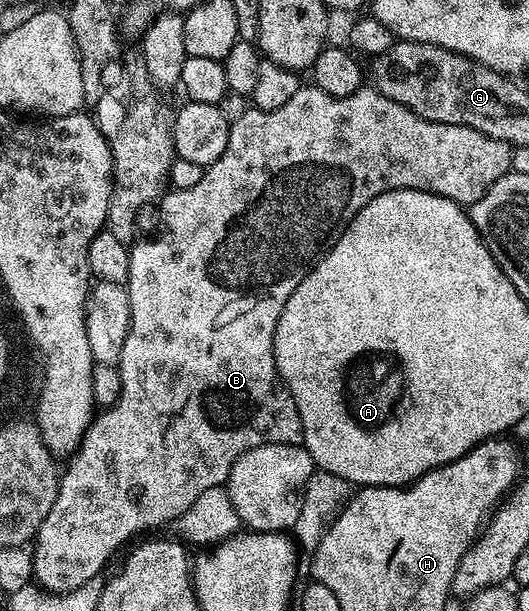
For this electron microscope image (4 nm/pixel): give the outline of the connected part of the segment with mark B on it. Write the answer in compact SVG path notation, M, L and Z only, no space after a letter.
M302 86L298 94L294 94L286 106L278 106L278 110L267 112L252 106L246 114L242 114L242 118L231 121L226 150L222 150L222 158L205 167L202 182L198 182L198 186L190 186L190 190L177 188L165 191L159 201L164 233L157 240L144 240L141 244L136 242L131 245L130 274L126 285L130 294L130 330L126 334L126 346L122 348L118 365L122 394L117 404L103 409L93 419L80 447L67 461L68 469L65 472L63 469L60 492L54 498L54 506L50 506L50 514L46 514L42 526L37 530L32 548L35 583L48 594L78 590L78 586L101 575L100 571L107 566L108 559L131 536L148 532L151 528L160 528L163 524L171 525L179 516L186 514L194 502L198 502L198 494L224 486L231 467L240 455L264 443L303 445L304 431L300 415L274 362L274 330L286 302L290 302L290 294L298 290L298 282L302 282L302 278L310 274L310 270L332 249L338 238L342 238L346 226L360 213L362 206L369 204L378 194L403 188L426 190L430 194L450 198L461 206L471 206L478 202L478 198L482 198L482 194L486 194L490 186L494 186L494 182L498 182L498 178L512 171L512 150L513 145L498 138L490 138L470 126L430 122L406 106L386 98L372 86L362 86L346 98L334 98L315 86Z

